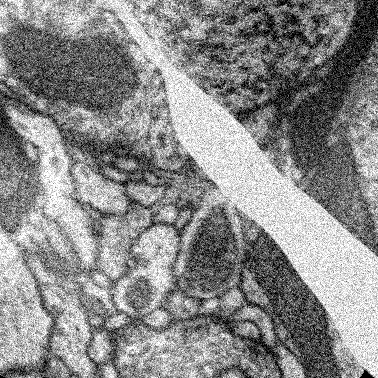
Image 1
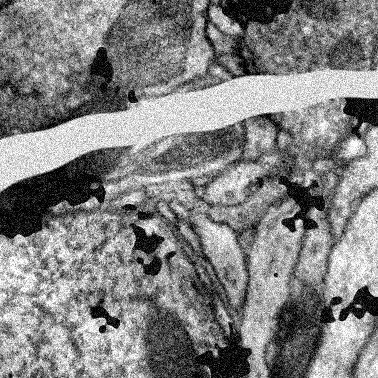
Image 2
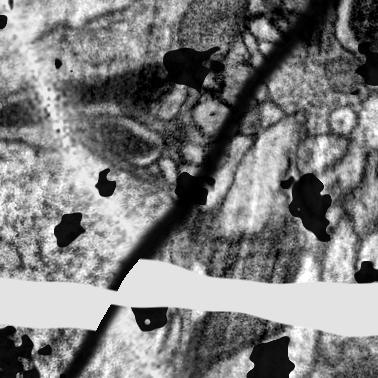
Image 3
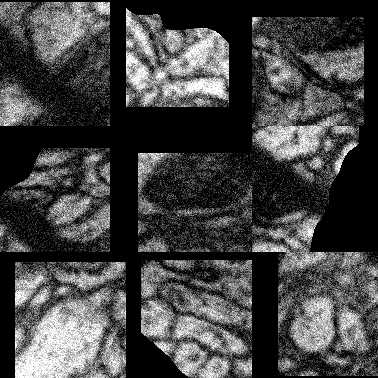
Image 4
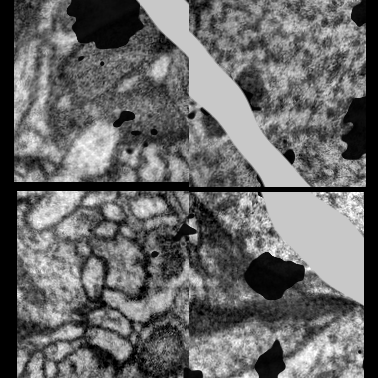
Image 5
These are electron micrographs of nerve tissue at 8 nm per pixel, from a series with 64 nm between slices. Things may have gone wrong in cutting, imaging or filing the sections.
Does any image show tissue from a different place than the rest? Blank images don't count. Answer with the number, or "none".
4

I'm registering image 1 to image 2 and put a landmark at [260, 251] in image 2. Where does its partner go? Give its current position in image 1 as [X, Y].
[85, 227]

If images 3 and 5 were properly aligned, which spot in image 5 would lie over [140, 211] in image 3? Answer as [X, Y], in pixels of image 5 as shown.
[228, 172]

